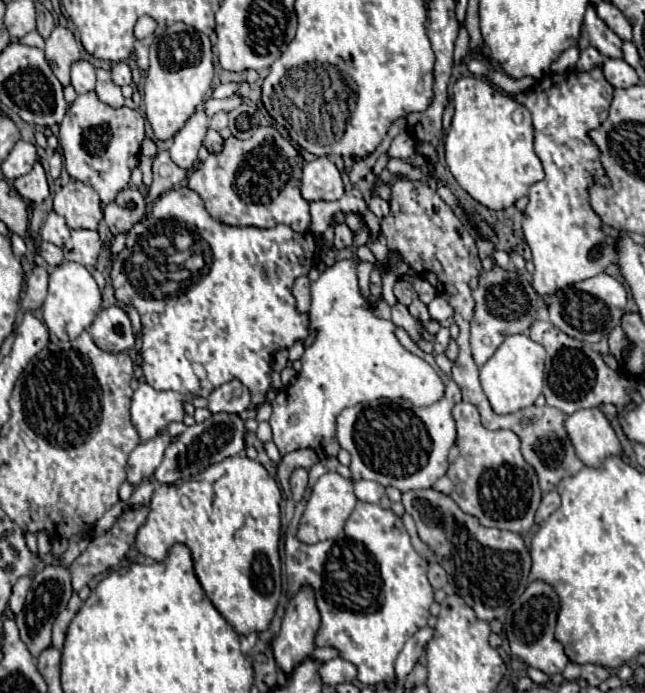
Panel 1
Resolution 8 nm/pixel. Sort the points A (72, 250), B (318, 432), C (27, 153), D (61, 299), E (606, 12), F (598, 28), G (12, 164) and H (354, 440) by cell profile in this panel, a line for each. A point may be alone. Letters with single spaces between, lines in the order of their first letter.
A
B
C G
D
E
F
H

